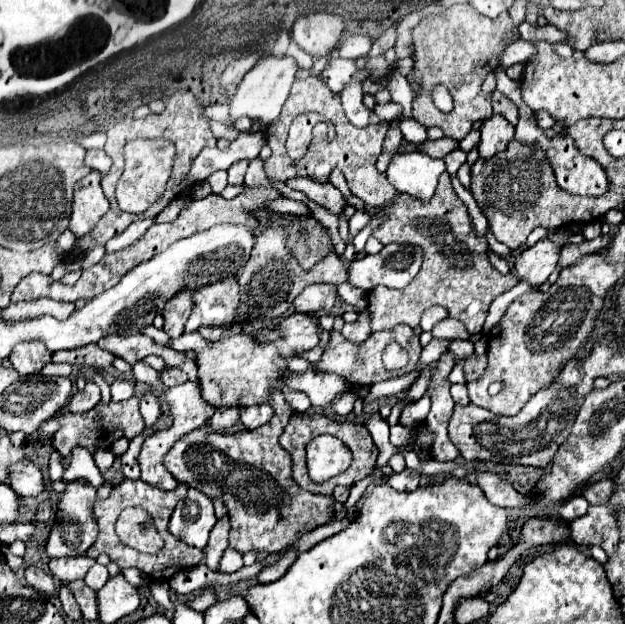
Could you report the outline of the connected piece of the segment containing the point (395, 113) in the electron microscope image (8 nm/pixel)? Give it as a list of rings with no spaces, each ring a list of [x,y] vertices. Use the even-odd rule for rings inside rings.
[[[389,102],[389,104],[385,104],[385,106],[379,106],[379,104],[377,104],[377,106],[373,108],[373,112],[375,112],[381,120],[389,120],[389,122],[391,122],[391,120],[398,118],[402,114],[403,109],[399,104]]]

